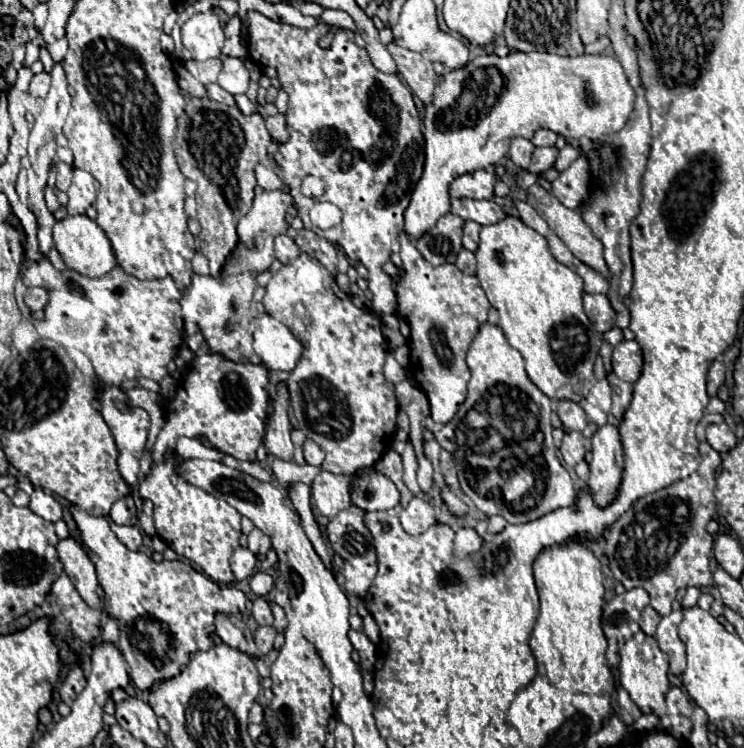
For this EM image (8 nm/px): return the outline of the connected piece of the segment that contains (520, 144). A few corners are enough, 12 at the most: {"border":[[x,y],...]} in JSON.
{"border":[[530,139],[510,141],[510,159],[516,167],[528,169],[534,145]]}

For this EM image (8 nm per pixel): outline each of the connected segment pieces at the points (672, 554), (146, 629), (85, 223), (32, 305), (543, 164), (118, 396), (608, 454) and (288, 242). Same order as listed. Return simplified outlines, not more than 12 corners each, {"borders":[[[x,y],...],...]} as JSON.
{"borders":[[[720,455],[640,497],[608,527],[606,557],[660,617],[678,589],[714,587]],[[70,513],[138,689],[212,647],[246,595]],[[88,215],[56,221],[54,245],[68,269],[102,277],[118,263]],[[28,289],[24,303],[30,313],[42,311],[48,303],[46,289]],[[556,147],[538,151],[534,161],[534,171],[544,173],[554,167],[558,157]],[[104,387],[102,417],[120,477],[134,487],[150,417],[118,387]],[[614,425],[592,437],[588,487],[598,507],[620,489],[624,451]],[[286,235],[278,237],[276,255],[280,263],[292,263],[300,251]]]}

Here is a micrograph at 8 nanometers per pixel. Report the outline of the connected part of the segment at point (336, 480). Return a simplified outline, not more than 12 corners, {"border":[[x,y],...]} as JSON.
{"border":[[322,471],[312,489],[318,511],[332,519],[350,507],[350,477]]}

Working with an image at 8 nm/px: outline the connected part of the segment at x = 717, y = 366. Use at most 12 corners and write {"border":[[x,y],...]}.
{"border":[[714,361],[708,371],[708,395],[716,397],[724,383],[724,365]]}

